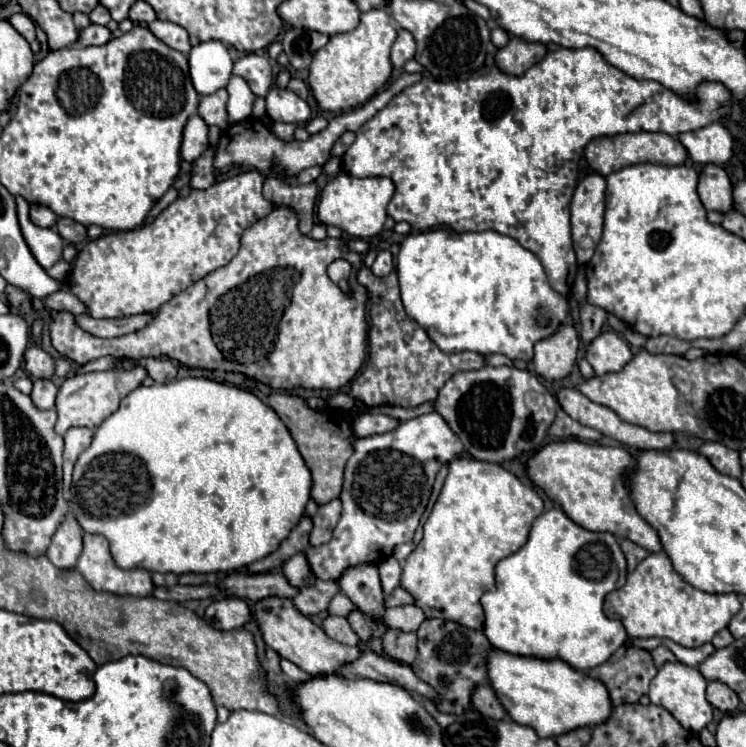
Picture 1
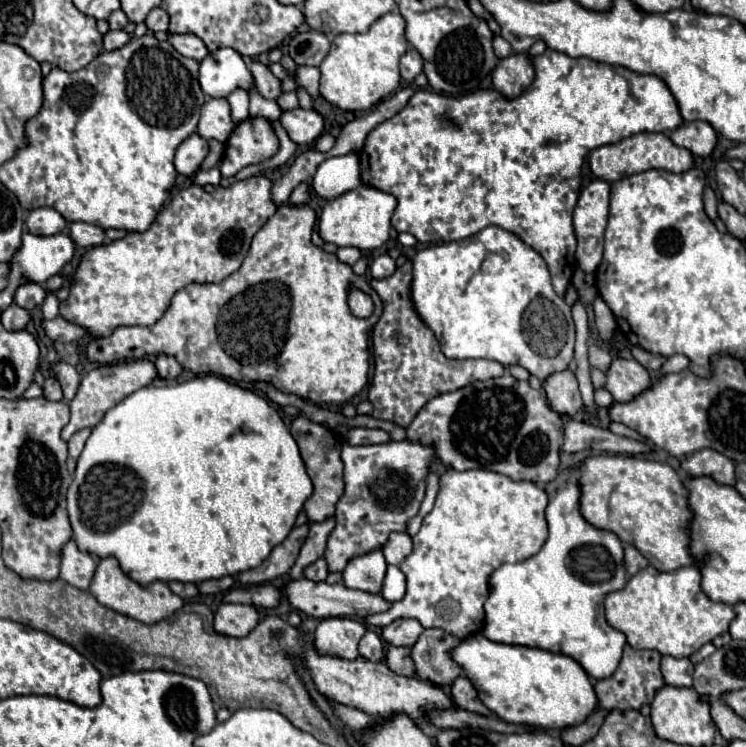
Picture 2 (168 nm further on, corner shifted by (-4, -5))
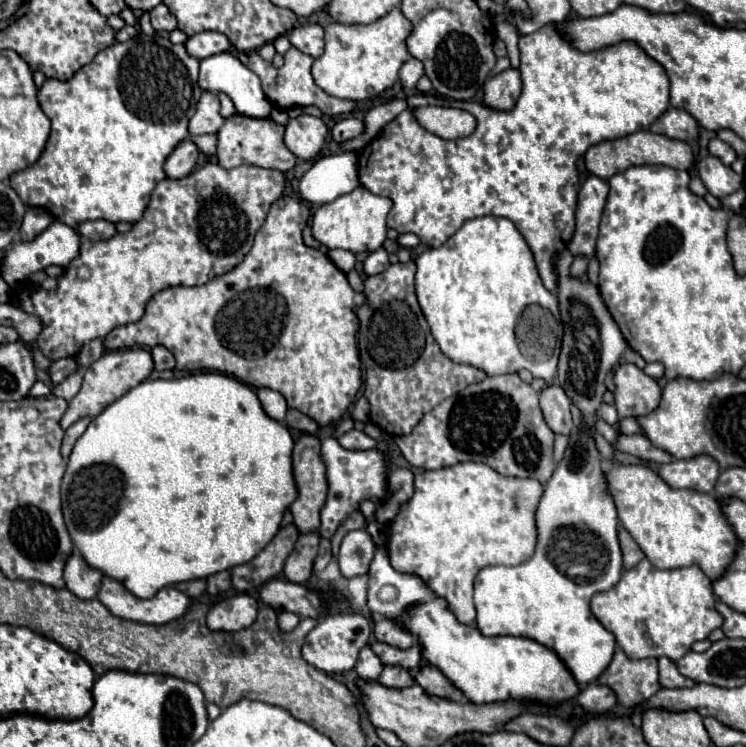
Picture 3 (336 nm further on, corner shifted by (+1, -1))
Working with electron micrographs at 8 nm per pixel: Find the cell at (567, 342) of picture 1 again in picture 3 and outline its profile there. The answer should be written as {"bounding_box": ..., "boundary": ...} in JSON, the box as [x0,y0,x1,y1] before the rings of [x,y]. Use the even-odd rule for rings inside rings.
{"bounding_box":[539,385,573,435],"boundary":[[[549,385],[539,395],[539,405],[543,411],[543,417],[549,425],[549,429],[555,435],[569,435],[573,429],[571,421],[571,399],[565,395],[565,391],[557,385]]]}

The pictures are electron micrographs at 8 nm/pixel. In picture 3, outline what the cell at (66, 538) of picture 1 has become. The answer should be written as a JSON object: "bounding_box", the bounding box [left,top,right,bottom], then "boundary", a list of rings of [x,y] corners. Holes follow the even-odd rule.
{"bounding_box":[65,555,103,599],"boundary":[[[71,555],[65,565],[65,583],[67,589],[79,599],[95,599],[99,593],[99,583],[103,573],[91,569],[79,555]]]}

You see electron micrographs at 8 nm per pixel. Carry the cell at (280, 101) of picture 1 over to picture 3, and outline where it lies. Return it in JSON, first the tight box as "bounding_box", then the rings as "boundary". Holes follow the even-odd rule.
{"bounding_box":[285,115,327,159],"boundary":[[[299,115],[285,129],[285,145],[301,159],[313,159],[325,145],[327,125],[319,117]]]}

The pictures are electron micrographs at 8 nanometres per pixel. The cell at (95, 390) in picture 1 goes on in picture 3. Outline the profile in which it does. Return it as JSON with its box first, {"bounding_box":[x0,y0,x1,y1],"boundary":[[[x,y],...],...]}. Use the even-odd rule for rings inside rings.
{"bounding_box":[61,349,153,429],"boundary":[[[125,349],[125,351],[111,351],[105,353],[101,359],[89,365],[89,369],[83,375],[83,385],[79,393],[69,401],[69,409],[65,411],[61,419],[61,427],[67,429],[71,423],[79,421],[81,417],[97,417],[109,403],[125,395],[129,389],[137,387],[141,381],[145,381],[153,371],[153,359],[147,349]]]}

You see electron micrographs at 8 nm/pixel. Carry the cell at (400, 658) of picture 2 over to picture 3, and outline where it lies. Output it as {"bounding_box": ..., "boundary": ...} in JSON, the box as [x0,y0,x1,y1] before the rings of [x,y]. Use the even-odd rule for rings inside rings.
{"bounding_box":[379,667,415,689],"boundary":[[[383,667],[379,683],[383,683],[385,687],[391,687],[391,689],[403,689],[403,687],[411,687],[415,681],[413,681],[413,677],[409,675],[407,669]]]}

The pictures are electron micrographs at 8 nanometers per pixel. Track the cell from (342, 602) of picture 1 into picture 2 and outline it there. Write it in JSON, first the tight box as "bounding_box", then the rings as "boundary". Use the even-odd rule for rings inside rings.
{"bounding_box":[364,469,548,639],"boundary":[[[448,469],[440,477],[440,491],[434,503],[434,509],[424,517],[420,531],[412,537],[414,551],[400,565],[406,575],[408,589],[404,599],[396,601],[388,611],[368,615],[364,621],[368,625],[386,627],[396,619],[418,619],[424,627],[438,627],[458,639],[466,639],[478,633],[484,627],[484,601],[488,599],[488,579],[496,567],[504,563],[524,561],[546,541],[548,529],[544,519],[544,509],[548,505],[548,495],[536,483],[512,481],[506,475],[488,471],[488,469],[468,469],[456,471]]]}

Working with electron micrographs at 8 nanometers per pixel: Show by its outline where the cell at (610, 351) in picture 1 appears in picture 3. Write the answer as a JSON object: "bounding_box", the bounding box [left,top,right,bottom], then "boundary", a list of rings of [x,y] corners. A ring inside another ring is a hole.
{"bounding_box":[615,363,661,419],"boundary":[[[623,363],[615,367],[615,407],[619,419],[643,417],[655,411],[661,401],[661,385],[647,377],[639,367]]]}

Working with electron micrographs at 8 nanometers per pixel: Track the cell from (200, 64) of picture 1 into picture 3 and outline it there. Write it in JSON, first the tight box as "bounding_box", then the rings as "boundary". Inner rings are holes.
{"bounding_box":[199,53,273,119],"boundary":[[[219,53],[219,55],[211,55],[207,59],[201,61],[201,69],[199,69],[199,87],[203,91],[211,91],[211,93],[227,93],[237,109],[239,115],[251,115],[253,119],[267,119],[273,105],[269,103],[269,99],[263,95],[259,77],[247,69],[235,55],[231,53]]]}

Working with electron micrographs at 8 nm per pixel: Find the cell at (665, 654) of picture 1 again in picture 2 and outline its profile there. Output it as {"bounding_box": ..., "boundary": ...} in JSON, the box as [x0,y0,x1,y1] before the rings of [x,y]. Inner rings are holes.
{"bounding_box":[660,655,694,687],"boundary":[[[664,655],[662,663],[660,663],[664,681],[668,685],[676,685],[676,687],[692,687],[692,671],[694,665],[690,663],[690,659],[678,659],[672,655]]]}

